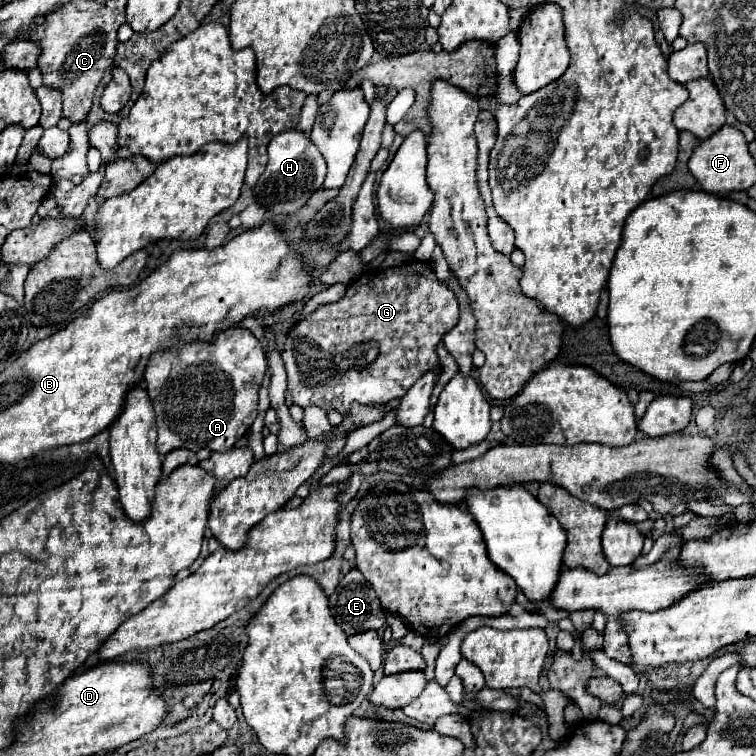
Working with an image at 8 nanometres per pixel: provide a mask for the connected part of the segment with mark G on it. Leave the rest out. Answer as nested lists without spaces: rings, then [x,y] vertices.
[[[413,259],[381,273],[365,273],[357,279],[357,289],[351,285],[343,299],[323,305],[307,319],[291,325],[281,359],[287,369],[287,389],[291,391],[293,403],[303,409],[309,405],[317,405],[323,411],[335,409],[345,417],[353,401],[361,405],[385,405],[393,399],[401,399],[427,371],[435,371],[435,381],[439,379],[441,365],[437,345],[457,321],[459,301],[449,285],[437,279],[431,263]]]

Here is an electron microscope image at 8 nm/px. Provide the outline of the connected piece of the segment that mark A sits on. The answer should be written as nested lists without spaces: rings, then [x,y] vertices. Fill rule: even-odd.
[[[231,327],[221,331],[213,343],[179,343],[177,351],[159,351],[149,359],[145,371],[147,395],[153,403],[157,417],[157,451],[167,455],[173,449],[211,449],[211,451],[229,451],[237,439],[247,435],[249,427],[257,417],[259,387],[265,377],[265,353],[261,343],[245,327]]]

